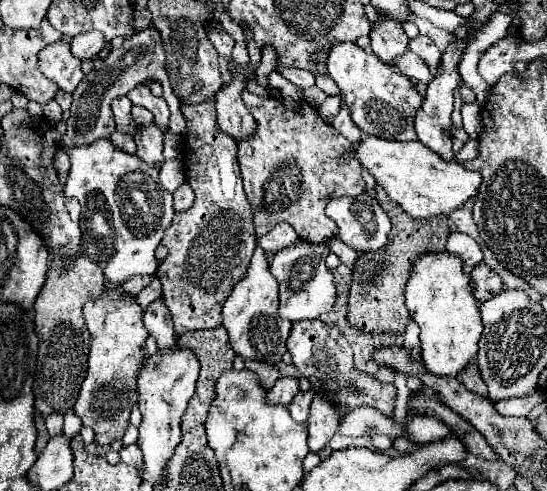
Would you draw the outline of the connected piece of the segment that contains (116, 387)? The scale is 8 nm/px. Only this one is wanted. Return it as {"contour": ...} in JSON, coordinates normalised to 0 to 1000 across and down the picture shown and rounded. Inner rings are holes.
{"contour":[[[201,589],[190,593],[183,609],[161,613],[154,621],[154,654],[165,674],[165,719],[161,719],[161,764],[150,780],[143,817],[135,825],[135,841],[150,853],[150,866],[165,870],[172,878],[172,898],[176,906],[201,906],[212,894],[223,894],[234,857],[238,857],[238,837],[245,829],[245,817],[252,809],[249,800],[249,772],[256,756],[256,727],[267,719],[267,686],[271,674],[260,658],[260,625],[249,617],[249,609],[223,601],[219,589]]]}

